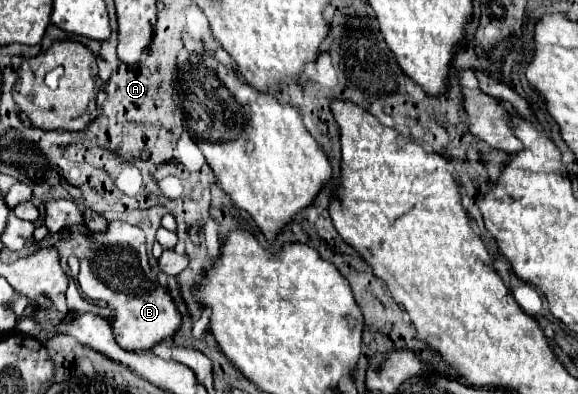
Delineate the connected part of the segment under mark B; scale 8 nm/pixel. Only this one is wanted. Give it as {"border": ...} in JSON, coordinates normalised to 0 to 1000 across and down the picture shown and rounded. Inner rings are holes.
{"border":[[[197,558],[187,563],[187,579],[176,589],[159,589],[152,574],[118,574],[118,584],[118,604],[107,604],[97,629],[107,665],[121,645],[138,660],[138,695],[121,716],[121,741],[114,741],[114,766],[125,792],[173,797],[190,817],[201,868],[215,888],[228,893],[260,888],[266,873],[294,858],[308,838],[315,807],[301,761],[273,721],[270,695],[256,670],[249,589],[242,579]],[[166,761],[180,761],[183,782],[166,777]]]}

